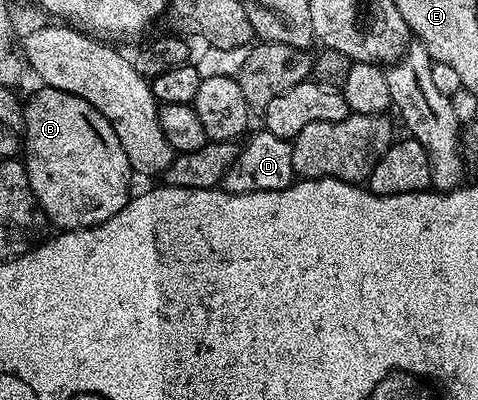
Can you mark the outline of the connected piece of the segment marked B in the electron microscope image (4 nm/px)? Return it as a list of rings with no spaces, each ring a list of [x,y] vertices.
[[[48,86],[38,89],[25,104],[23,129],[23,163],[27,178],[31,182],[31,190],[37,199],[38,209],[45,213],[46,221],[50,225],[58,224],[56,227],[61,230],[93,228],[96,224],[107,222],[107,218],[119,214],[119,210],[123,210],[123,206],[131,198],[131,169],[127,154],[111,122],[107,122],[107,118],[103,118],[103,114],[99,114],[99,110],[91,106],[91,102],[75,94],[67,94],[63,90]]]

